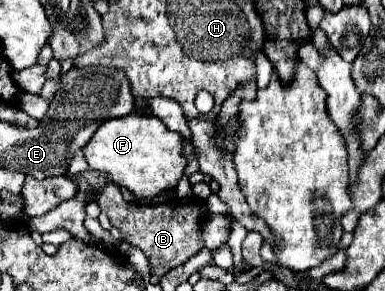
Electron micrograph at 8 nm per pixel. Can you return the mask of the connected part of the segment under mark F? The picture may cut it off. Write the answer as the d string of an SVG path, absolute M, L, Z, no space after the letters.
M126 115L104 121L84 147L84 157L90 169L102 171L120 187L126 187L136 197L156 197L166 189L174 189L184 175L186 159L182 155L184 137L170 131L158 117Z

